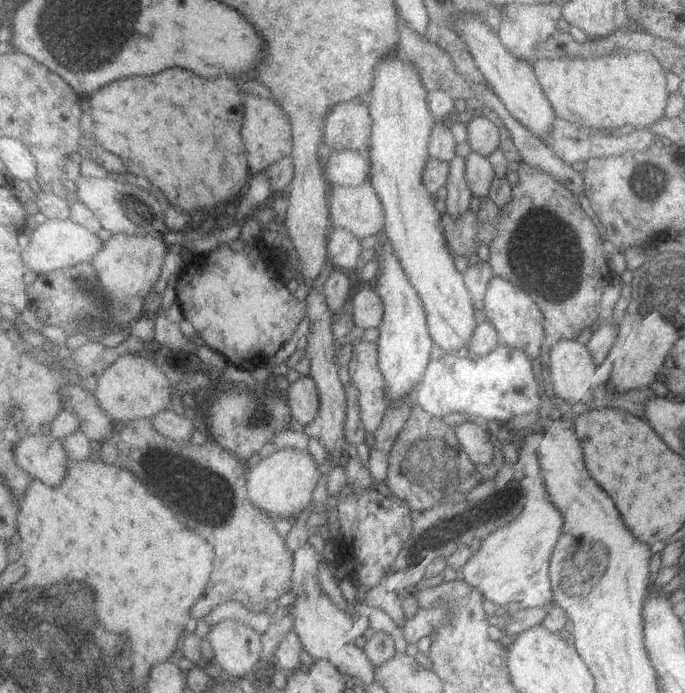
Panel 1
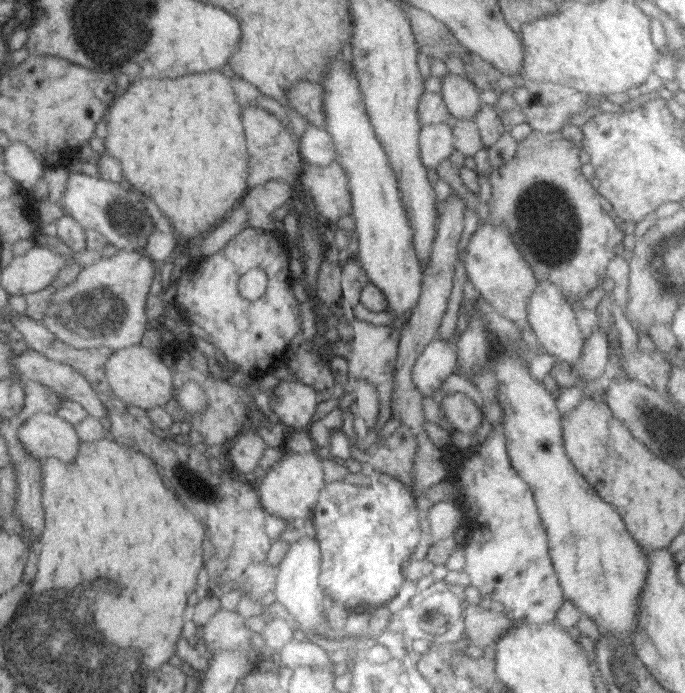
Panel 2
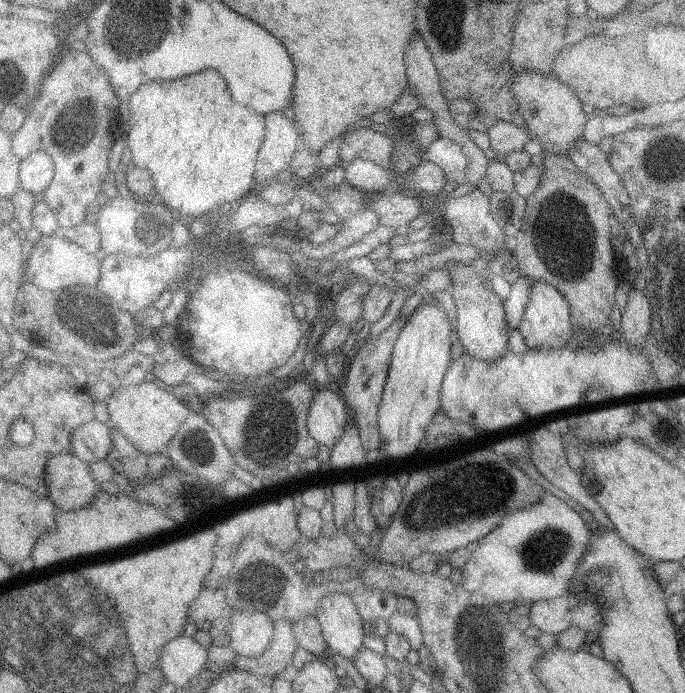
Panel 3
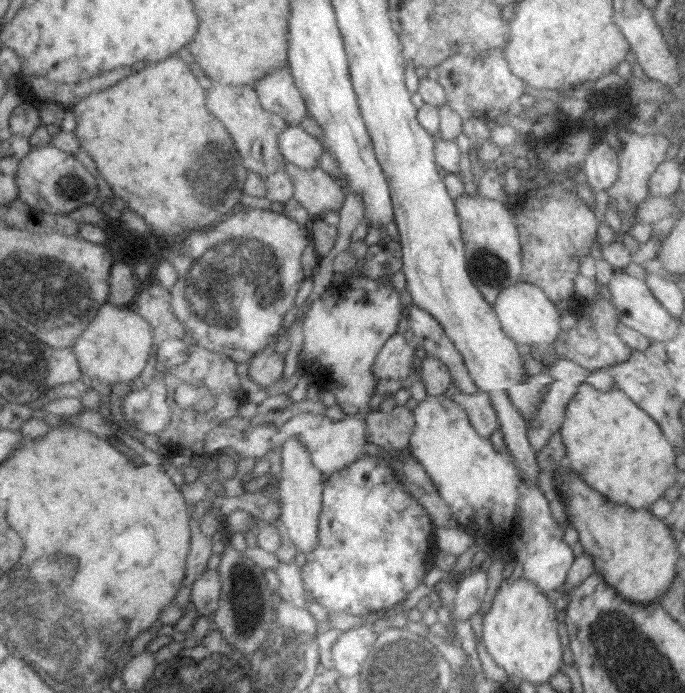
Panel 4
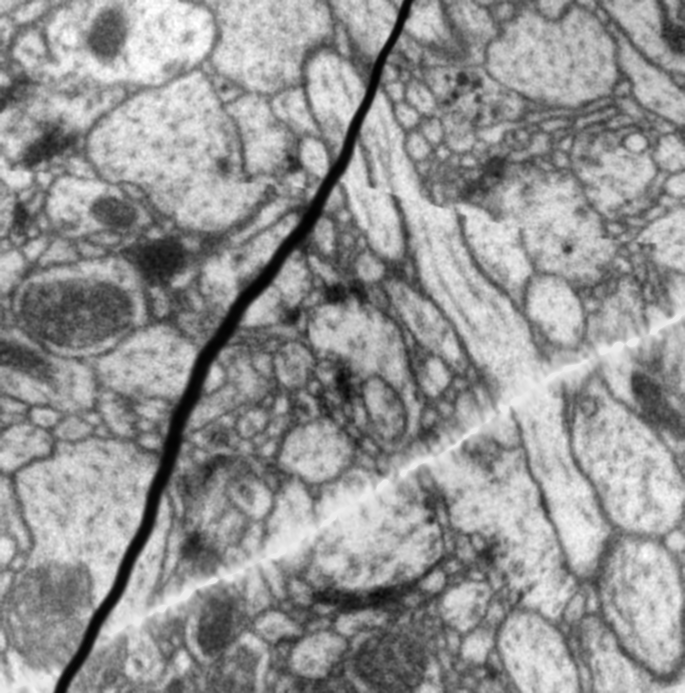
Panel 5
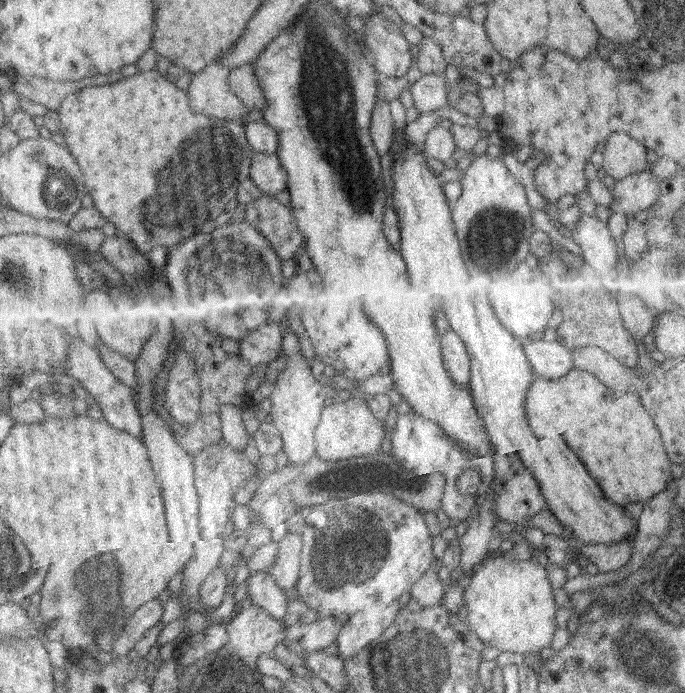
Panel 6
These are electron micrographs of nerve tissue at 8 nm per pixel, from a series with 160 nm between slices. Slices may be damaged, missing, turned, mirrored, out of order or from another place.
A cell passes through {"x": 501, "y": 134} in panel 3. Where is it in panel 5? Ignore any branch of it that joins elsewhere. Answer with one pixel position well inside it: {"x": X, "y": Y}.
{"x": 417, "y": 94}

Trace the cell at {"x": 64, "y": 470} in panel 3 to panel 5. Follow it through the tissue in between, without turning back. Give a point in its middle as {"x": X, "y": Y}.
{"x": 28, "y": 441}

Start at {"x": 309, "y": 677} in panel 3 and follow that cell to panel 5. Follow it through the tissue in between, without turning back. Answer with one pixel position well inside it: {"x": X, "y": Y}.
{"x": 316, "y": 652}

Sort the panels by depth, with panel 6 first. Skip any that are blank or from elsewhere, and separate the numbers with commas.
6, 4, 5, 2, 1, 3

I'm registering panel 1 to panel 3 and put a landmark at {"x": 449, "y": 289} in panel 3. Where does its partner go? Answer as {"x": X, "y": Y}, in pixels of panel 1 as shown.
{"x": 424, "y": 309}

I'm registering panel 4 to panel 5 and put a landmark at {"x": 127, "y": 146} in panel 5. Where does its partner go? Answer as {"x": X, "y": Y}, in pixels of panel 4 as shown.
{"x": 124, "y": 129}

